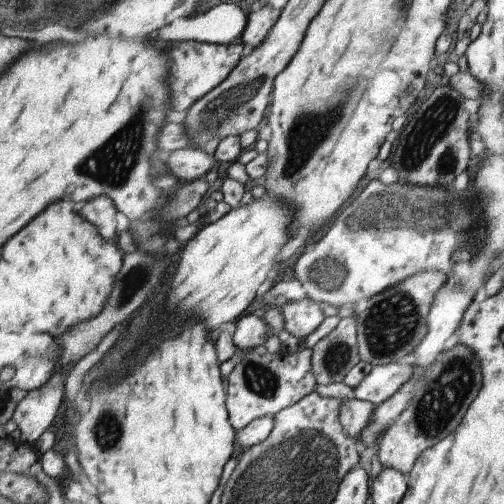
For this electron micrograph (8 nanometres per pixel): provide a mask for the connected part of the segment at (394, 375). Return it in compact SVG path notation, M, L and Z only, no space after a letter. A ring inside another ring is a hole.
M403 362L373 366L369 374L353 388L353 399L369 402L372 406L381 404L395 394L413 374L413 366Z

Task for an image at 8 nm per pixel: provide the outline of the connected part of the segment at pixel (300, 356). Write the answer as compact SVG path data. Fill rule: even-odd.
M304 347L300 352L284 348L275 354L259 354L257 350L244 352L240 363L228 376L228 384L227 409L231 425L238 434L257 419L276 417L279 412L295 406L316 390L318 384L313 374L313 350Z

